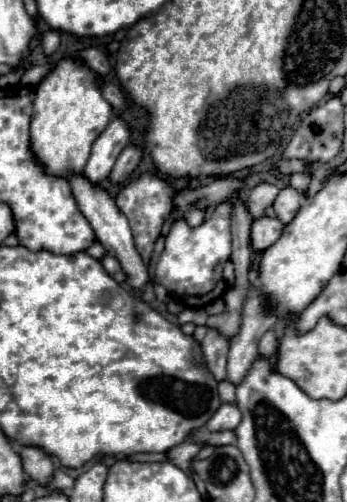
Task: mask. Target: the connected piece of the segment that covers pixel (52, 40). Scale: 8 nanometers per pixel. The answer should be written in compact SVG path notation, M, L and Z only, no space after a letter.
M46 30L42 33L42 42L41 45L44 49L44 52L49 56L54 54L60 43L60 32L56 30Z

